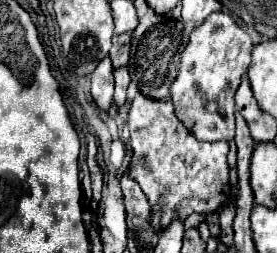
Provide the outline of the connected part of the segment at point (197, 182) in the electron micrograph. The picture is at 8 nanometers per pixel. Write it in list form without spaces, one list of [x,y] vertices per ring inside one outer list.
[[[137,96],[129,108],[127,114],[127,126],[129,126],[129,150],[133,152],[129,160],[129,176],[139,182],[143,194],[149,198],[149,206],[153,208],[155,204],[161,204],[161,220],[159,228],[167,226],[171,220],[171,214],[179,210],[179,218],[185,220],[189,214],[199,212],[199,214],[211,214],[219,210],[221,206],[231,200],[229,195],[229,166],[227,166],[227,152],[229,144],[227,142],[201,142],[193,136],[191,130],[187,130],[175,116],[171,102],[157,102],[145,96]]]

